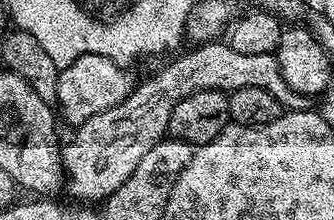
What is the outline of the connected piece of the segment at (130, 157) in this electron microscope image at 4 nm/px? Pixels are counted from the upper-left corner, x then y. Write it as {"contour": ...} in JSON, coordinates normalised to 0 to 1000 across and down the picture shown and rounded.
{"contour":[[[599,191],[575,209],[566,236],[548,236],[518,250],[506,291],[485,295],[458,345],[437,350],[422,382],[416,368],[398,395],[395,423],[365,464],[353,464],[353,482],[329,482],[329,500],[305,500],[305,518],[281,518],[281,536],[257,536],[257,555],[225,568],[219,600],[228,605],[204,641],[189,641],[180,732],[198,805],[198,873],[228,905],[219,914],[308,918],[329,882],[341,882],[341,864],[353,864],[353,845],[365,845],[365,827],[377,827],[377,809],[401,791],[401,768],[413,736],[425,736],[425,714],[503,618],[503,559],[509,518],[521,518],[521,482],[533,482],[545,445],[569,445],[569,427],[593,427],[605,409],[653,409],[689,427],[737,391],[772,391],[772,409],[808,409],[808,427],[820,427],[820,445],[832,445],[838,477],[865,509],[919,509],[937,486],[937,441],[868,409],[868,386],[856,355],[844,355],[844,318],[817,245],[713,245],[713,227],[701,227],[677,191]]]}

